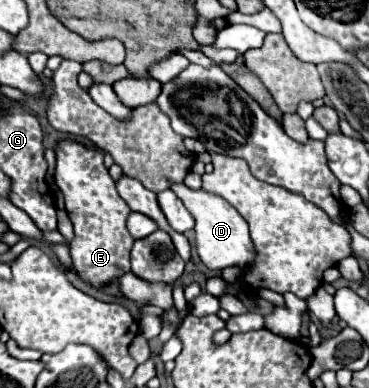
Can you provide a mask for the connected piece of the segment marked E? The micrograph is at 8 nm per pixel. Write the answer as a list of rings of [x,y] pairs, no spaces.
[[[66,140],[56,146],[56,158],[54,182],[64,194],[66,212],[74,226],[74,238],[70,242],[74,270],[80,280],[94,288],[108,286],[112,280],[130,272],[130,250],[134,240],[126,230],[126,218],[130,214],[128,204],[120,198],[100,150],[90,150],[78,142]]]

